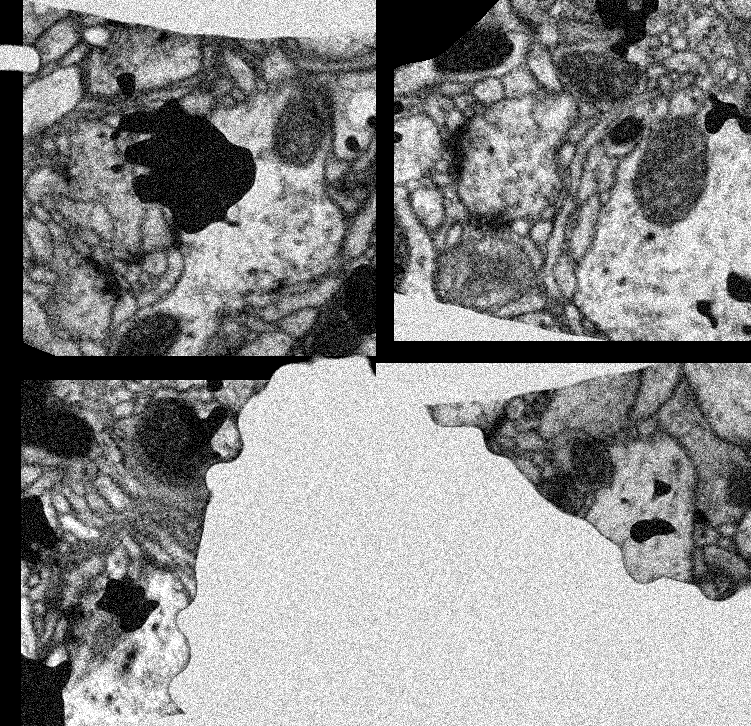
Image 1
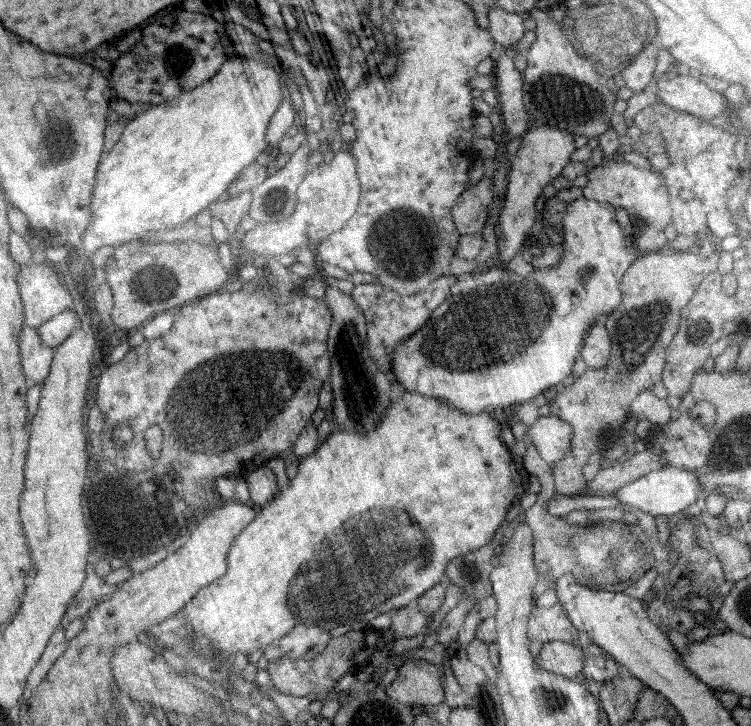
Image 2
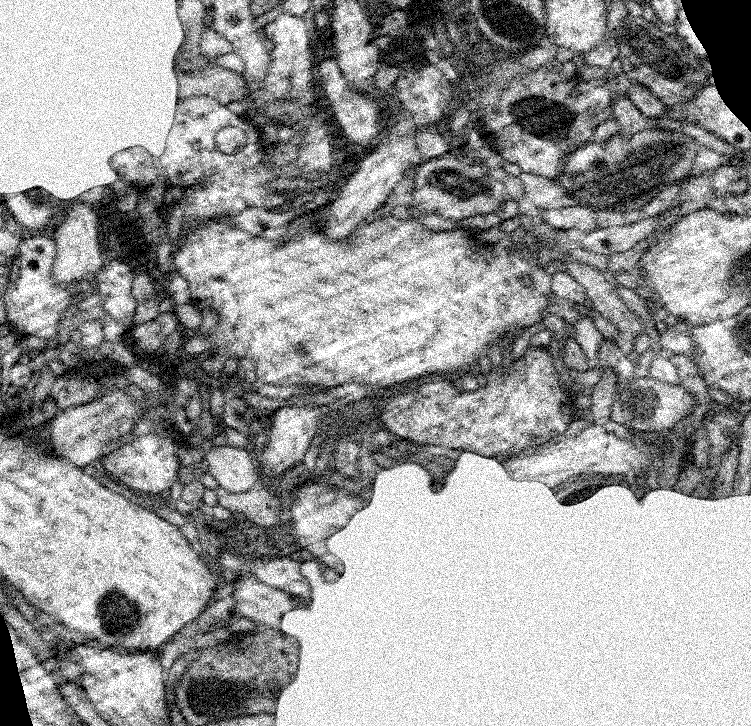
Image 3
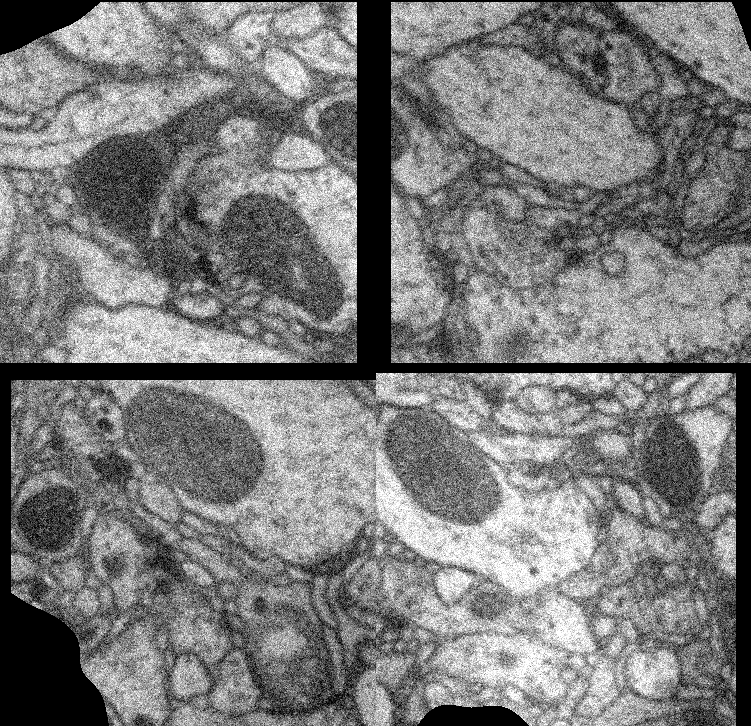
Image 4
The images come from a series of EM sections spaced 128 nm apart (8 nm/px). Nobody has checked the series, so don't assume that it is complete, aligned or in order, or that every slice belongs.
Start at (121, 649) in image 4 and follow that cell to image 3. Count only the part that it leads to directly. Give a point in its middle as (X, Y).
(575, 18)

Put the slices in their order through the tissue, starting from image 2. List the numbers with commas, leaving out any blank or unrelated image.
2, 4, 1, 3

